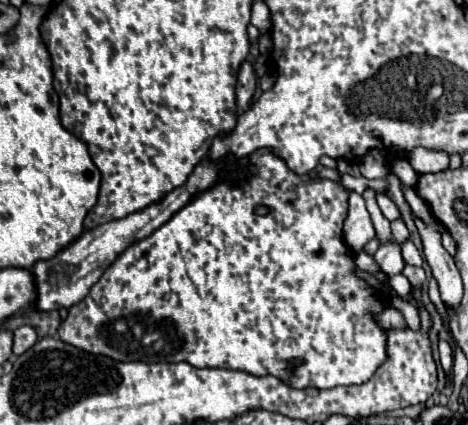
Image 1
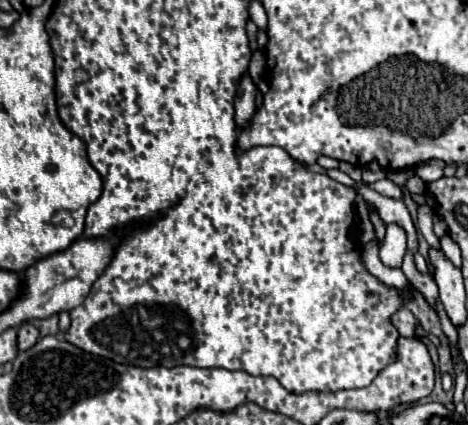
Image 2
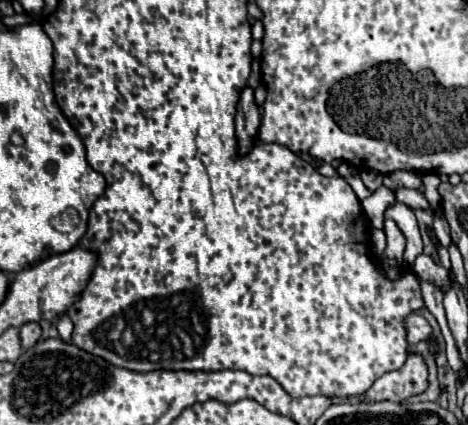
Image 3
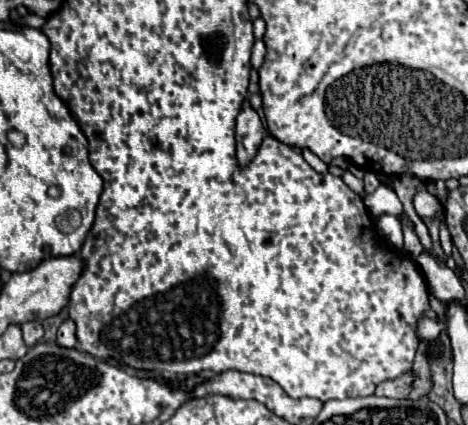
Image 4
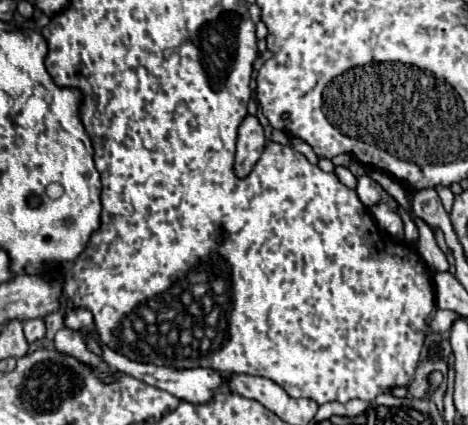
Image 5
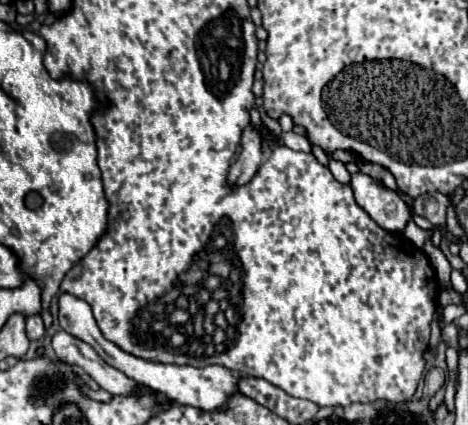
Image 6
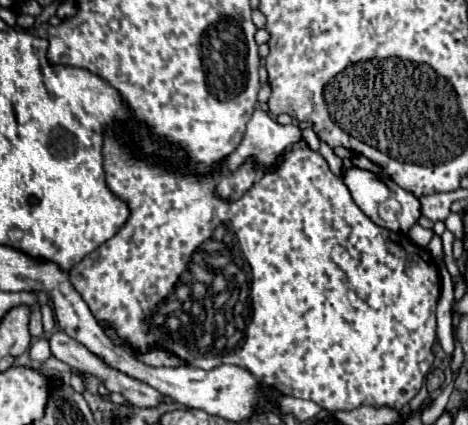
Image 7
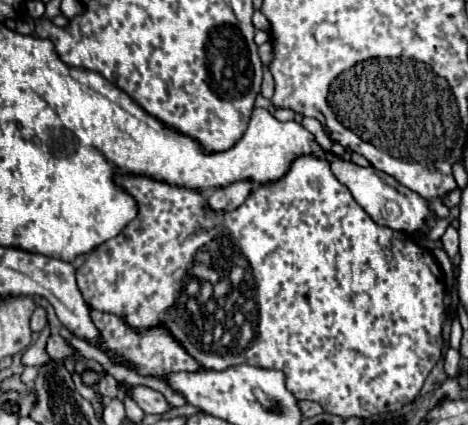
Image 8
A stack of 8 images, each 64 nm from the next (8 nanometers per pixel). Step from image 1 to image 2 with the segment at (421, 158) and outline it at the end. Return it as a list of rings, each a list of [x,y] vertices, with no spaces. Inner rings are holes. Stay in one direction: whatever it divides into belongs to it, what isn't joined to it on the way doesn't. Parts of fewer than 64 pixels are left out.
[[[430,160],[430,164],[424,162],[424,164],[416,166],[414,172],[416,172],[416,174],[418,174],[426,184],[430,184],[430,182],[436,182],[436,180],[442,178],[442,170],[444,170],[444,162]]]

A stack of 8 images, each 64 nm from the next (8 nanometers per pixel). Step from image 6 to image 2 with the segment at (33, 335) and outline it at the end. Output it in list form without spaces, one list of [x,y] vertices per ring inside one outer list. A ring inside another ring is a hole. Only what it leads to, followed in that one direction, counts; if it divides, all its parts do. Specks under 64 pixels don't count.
[[[22,324],[18,328],[18,348],[20,350],[28,350],[32,348],[32,344],[36,344],[36,340],[40,338],[40,332],[34,324]]]

